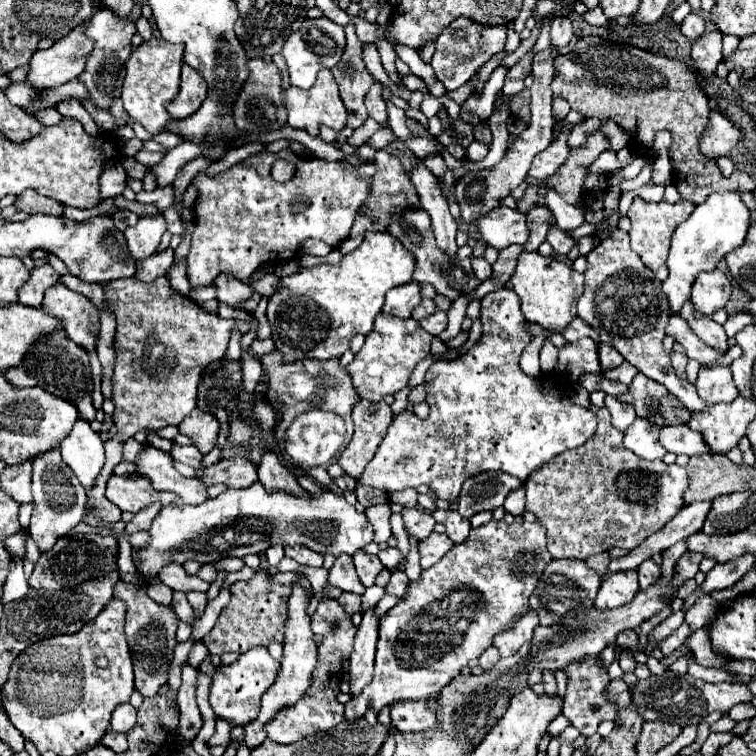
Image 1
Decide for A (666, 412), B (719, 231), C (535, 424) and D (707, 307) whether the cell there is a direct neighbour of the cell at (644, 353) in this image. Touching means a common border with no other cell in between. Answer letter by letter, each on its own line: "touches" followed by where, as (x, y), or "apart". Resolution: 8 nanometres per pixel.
A: touches (666, 389)
B: touches (666, 298)
C: apart
D: apart

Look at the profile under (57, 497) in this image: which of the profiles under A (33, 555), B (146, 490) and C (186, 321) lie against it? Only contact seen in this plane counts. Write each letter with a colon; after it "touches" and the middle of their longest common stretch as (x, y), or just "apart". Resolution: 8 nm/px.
A: touches (33, 539)
B: apart
C: touches (85, 502)

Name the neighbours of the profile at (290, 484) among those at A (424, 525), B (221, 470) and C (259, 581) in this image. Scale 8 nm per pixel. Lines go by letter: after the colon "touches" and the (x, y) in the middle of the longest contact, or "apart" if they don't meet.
A: apart
B: touches (257, 470)
C: apart

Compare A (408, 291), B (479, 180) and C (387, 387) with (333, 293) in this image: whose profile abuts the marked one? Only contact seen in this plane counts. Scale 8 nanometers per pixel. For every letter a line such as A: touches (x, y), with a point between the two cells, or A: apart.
A: touches (389, 290)
B: apart
C: touches (374, 323)

